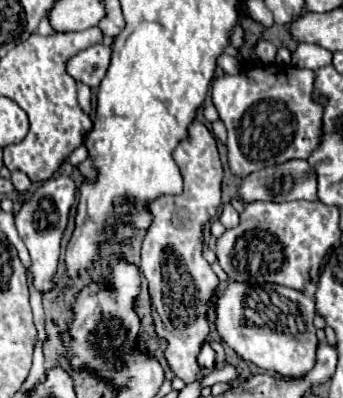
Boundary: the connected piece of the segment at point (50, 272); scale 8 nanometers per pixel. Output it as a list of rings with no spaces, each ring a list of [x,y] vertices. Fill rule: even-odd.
[[[58,175],[58,177],[50,177],[48,181],[44,181],[34,191],[32,201],[22,205],[20,213],[16,215],[16,229],[30,253],[28,271],[32,275],[32,285],[36,287],[38,293],[46,293],[54,287],[52,277],[56,275],[56,269],[60,263],[60,241],[62,241],[62,233],[68,223],[70,209],[74,205],[76,205],[76,183],[66,175]]]

